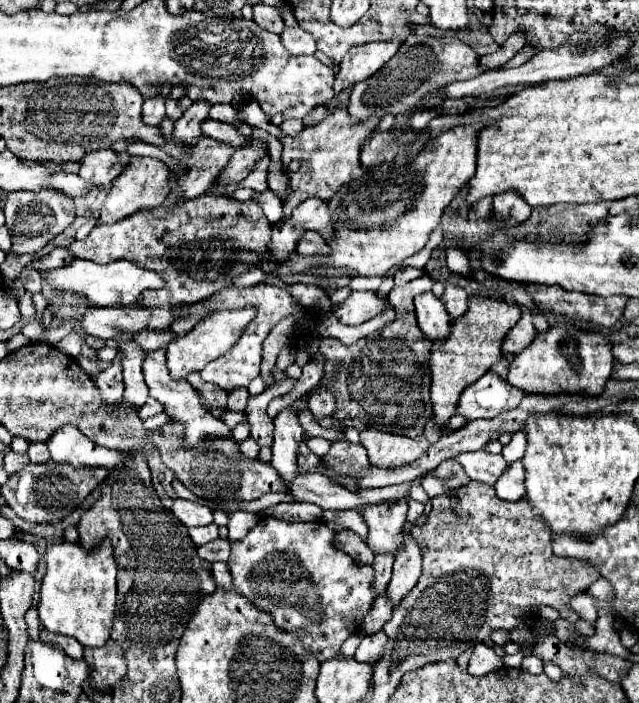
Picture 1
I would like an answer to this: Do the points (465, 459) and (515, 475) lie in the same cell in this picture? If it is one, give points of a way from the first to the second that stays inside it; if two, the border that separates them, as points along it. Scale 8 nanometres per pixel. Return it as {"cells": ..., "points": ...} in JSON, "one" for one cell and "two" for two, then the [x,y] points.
{"cells":"two","points":[[494,486],[497,482],[497,479],[499,479],[499,477],[505,472],[505,469],[508,468],[508,464]]}

